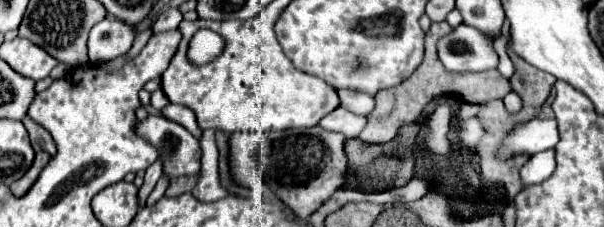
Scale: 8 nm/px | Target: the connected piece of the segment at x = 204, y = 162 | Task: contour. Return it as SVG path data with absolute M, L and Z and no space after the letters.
M205 131L201 137L201 149L205 151L201 155L201 173L197 179L197 185L193 187L191 195L201 201L217 201L221 197L227 197L227 191L219 187L219 175L217 175L217 147L215 147L215 131Z

